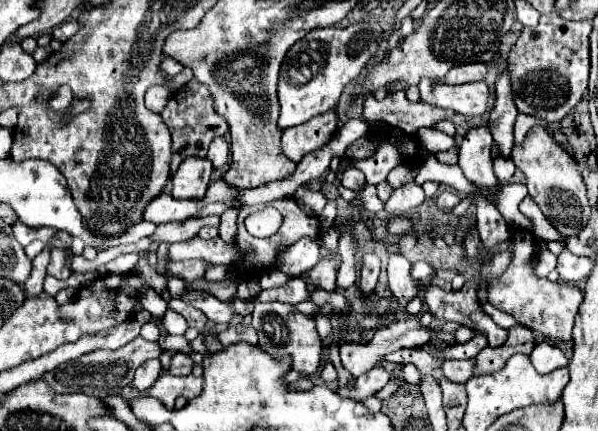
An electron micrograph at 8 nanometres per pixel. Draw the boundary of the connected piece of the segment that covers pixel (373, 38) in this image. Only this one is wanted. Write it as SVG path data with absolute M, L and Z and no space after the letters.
M361 20L345 28L315 28L303 36L303 40L295 42L281 66L279 76L279 104L281 116L279 126L297 126L313 116L325 114L339 104L339 98L349 82L353 82L363 68L375 58L381 42L385 42L385 30L381 24L371 20Z

